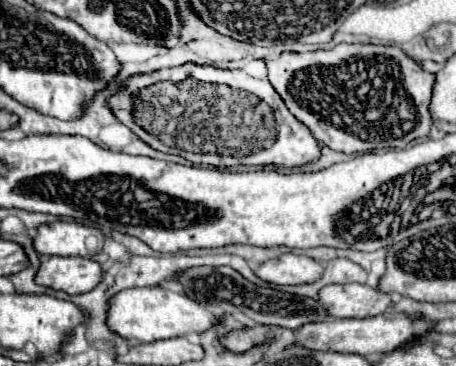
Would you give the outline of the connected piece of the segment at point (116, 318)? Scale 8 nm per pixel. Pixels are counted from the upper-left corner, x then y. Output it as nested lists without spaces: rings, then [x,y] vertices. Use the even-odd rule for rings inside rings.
[[[169,283],[155,287],[137,287],[137,289],[125,289],[117,293],[109,301],[109,327],[125,337],[127,341],[159,341],[159,339],[171,339],[171,337],[183,337],[189,333],[201,335],[207,329],[215,327],[219,323],[219,317],[213,315],[209,309],[199,305],[197,301],[186,296],[181,283]]]

